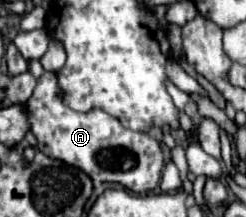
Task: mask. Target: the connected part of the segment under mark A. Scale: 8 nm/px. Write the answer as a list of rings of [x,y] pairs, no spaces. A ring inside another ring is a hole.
[[[45,72],[39,78],[33,96],[27,100],[27,108],[31,108],[31,132],[39,140],[39,150],[45,156],[81,168],[93,180],[123,184],[131,192],[147,192],[159,186],[165,162],[159,142],[145,132],[125,128],[115,116],[99,108],[89,112],[67,108],[59,98],[55,72]]]

